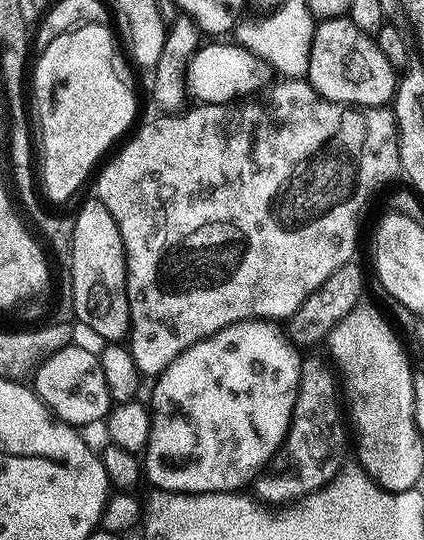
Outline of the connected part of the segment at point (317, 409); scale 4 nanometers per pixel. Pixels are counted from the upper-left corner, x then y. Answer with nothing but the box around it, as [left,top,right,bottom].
[252,356,348,505]

